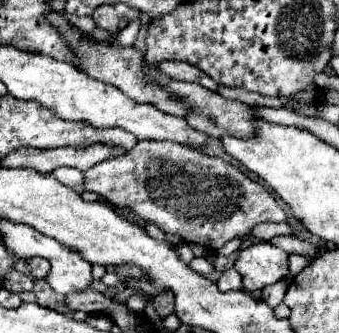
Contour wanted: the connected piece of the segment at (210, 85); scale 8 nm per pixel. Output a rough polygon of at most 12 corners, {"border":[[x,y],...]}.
{"border":[[162,61],[160,69],[172,79],[200,83],[218,89],[206,73],[194,65]]}

